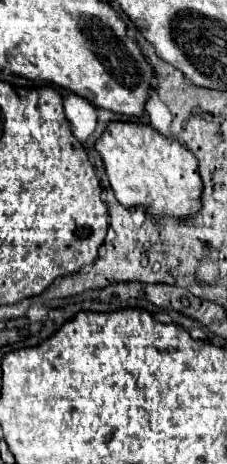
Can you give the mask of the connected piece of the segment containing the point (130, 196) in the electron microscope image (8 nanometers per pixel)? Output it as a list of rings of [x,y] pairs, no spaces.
[[[110,121],[108,127],[94,147],[104,161],[112,191],[124,207],[142,205],[146,213],[178,217],[188,217],[200,209],[202,179],[196,157],[186,145],[146,123]]]

